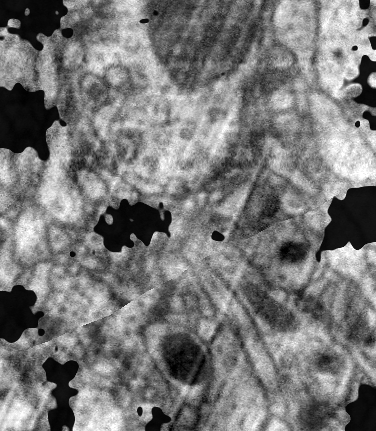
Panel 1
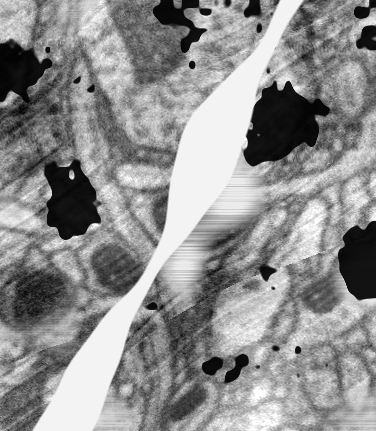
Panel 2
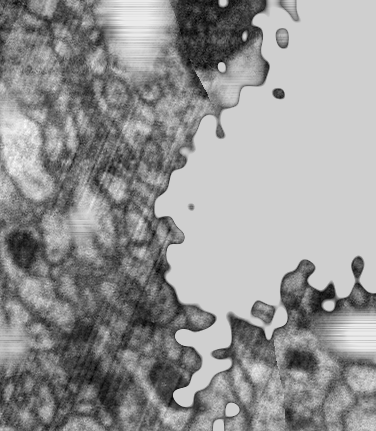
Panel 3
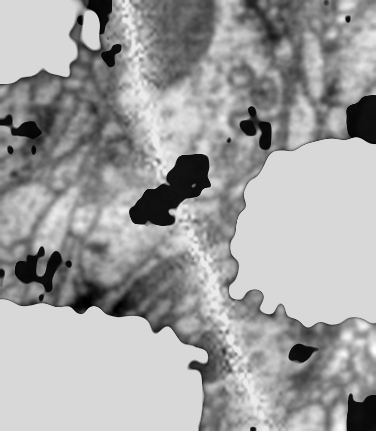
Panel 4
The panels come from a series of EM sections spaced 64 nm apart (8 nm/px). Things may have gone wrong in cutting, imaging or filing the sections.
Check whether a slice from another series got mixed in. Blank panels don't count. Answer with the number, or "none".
none

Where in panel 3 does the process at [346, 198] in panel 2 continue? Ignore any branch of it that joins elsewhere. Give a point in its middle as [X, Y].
[57, 233]

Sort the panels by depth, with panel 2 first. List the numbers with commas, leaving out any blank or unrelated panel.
2, 3, 1, 4

